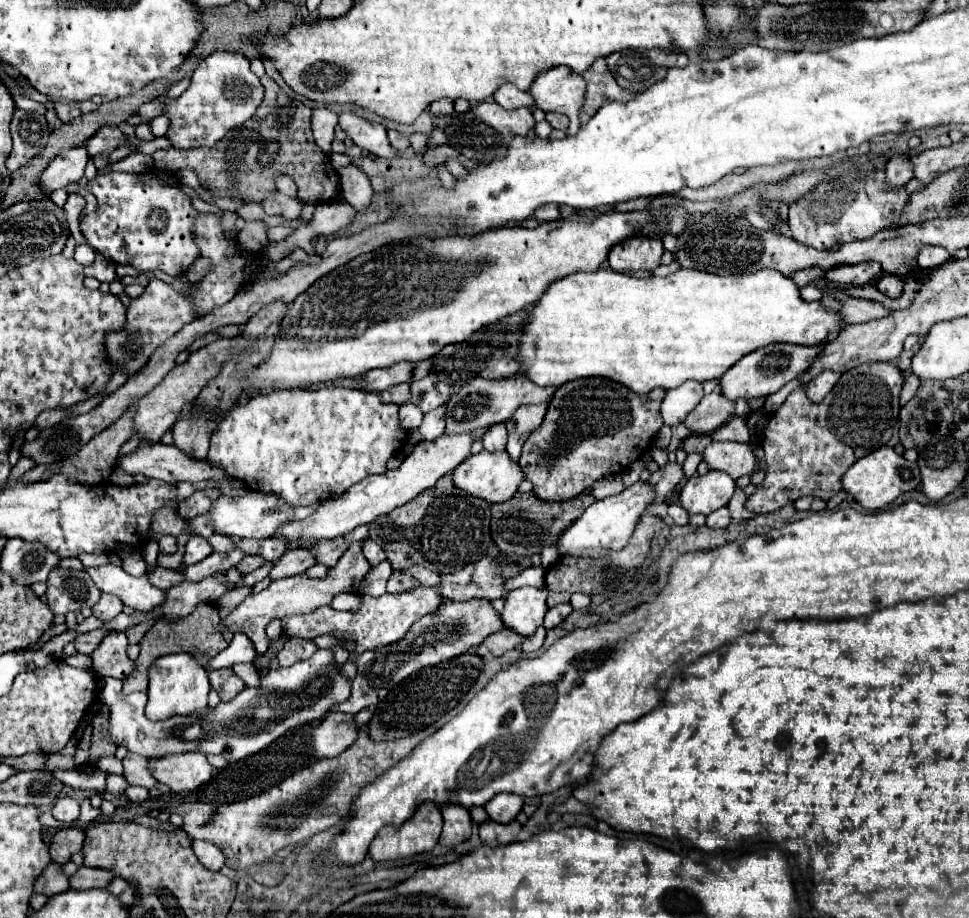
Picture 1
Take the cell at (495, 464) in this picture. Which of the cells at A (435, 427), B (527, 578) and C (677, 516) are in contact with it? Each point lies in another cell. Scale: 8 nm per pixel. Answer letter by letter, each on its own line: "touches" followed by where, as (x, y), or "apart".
A: apart
B: apart
C: apart

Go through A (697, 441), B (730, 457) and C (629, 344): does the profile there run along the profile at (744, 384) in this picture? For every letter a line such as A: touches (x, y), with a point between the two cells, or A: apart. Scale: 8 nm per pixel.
A: apart
B: apart
C: touches (768, 344)

